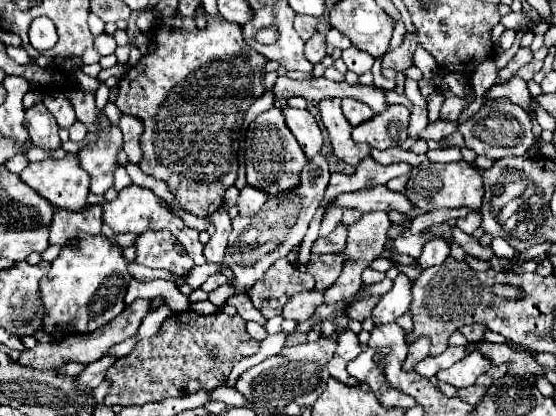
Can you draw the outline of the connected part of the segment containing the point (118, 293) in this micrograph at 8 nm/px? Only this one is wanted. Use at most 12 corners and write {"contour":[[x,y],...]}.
{"contour":[[78,237],[40,281],[54,325],[92,333],[124,309],[124,247]]}

